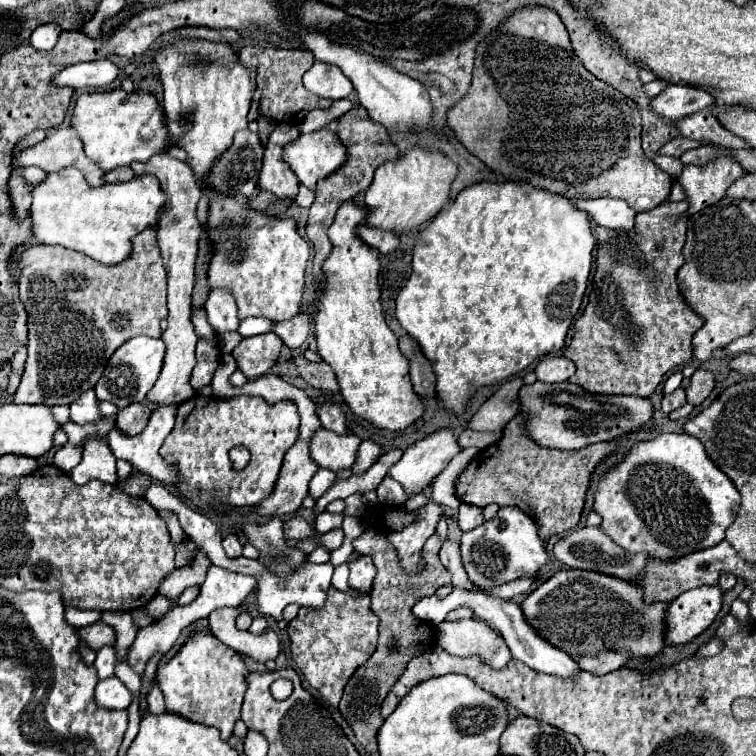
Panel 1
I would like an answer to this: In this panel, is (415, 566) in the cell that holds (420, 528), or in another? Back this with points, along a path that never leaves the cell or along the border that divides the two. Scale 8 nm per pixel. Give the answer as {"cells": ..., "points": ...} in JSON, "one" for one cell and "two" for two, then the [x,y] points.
{"cells":"one","points":[[406,558]]}

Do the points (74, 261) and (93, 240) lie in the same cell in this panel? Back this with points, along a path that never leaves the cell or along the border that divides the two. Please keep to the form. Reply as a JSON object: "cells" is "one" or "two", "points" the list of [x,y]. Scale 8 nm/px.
{"cells":"two","points":[[39,244],[69,248],[70,250],[86,254],[86,256],[106,266],[118,265],[128,260]]}

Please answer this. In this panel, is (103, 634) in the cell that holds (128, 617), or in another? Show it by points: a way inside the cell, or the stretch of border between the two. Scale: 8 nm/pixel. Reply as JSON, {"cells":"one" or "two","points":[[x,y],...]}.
{"cells":"two","points":[[101,621],[104,621],[106,622],[106,624],[109,624],[116,631],[117,642],[115,646]]}

